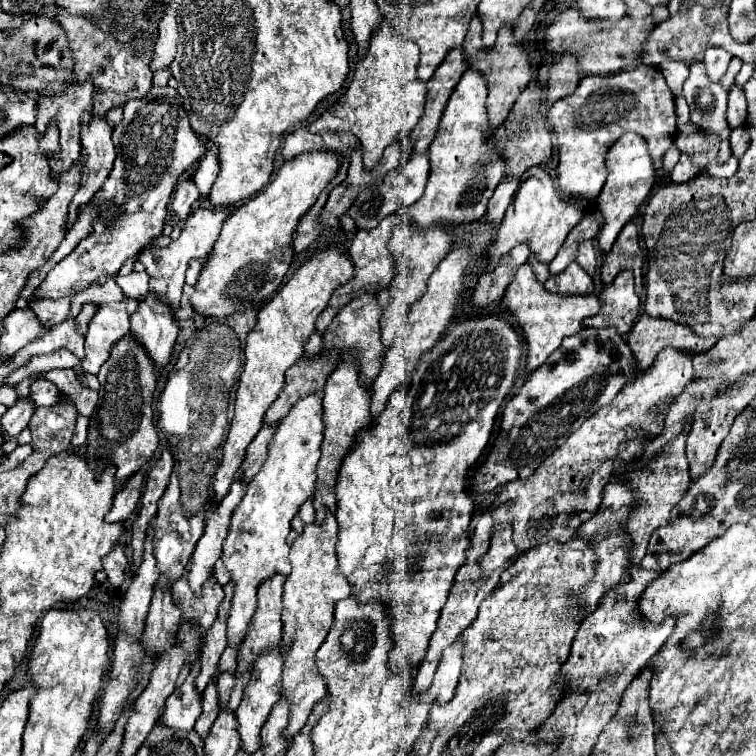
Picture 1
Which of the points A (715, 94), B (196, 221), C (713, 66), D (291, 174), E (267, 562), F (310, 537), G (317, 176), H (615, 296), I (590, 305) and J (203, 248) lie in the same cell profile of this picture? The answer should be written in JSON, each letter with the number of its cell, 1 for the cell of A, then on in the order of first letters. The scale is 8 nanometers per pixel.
{"A":1,"B":2,"C":3,"D":4,"E":5,"F":6,"G":4,"H":7,"I":8,"J":2}

